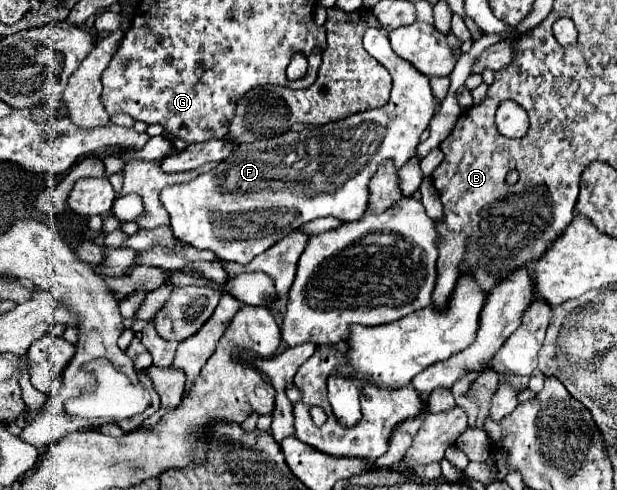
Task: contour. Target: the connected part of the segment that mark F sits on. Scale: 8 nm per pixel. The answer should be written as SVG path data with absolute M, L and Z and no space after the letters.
M369 28L365 32L363 44L365 50L379 64L383 64L393 78L389 102L381 108L343 118L341 122L329 122L317 130L289 132L281 138L257 140L253 144L235 148L229 158L223 160L215 170L197 176L189 184L165 188L161 192L161 202L171 216L171 230L179 240L199 250L211 250L219 260L249 264L257 254L279 242L283 238L283 232L291 232L309 220L331 216L349 222L365 214L367 184L377 166L383 160L393 158L395 166L401 168L415 154L419 136L429 128L429 122L437 112L437 98L431 92L429 78L425 78L417 68L413 68L393 52L385 30Z

